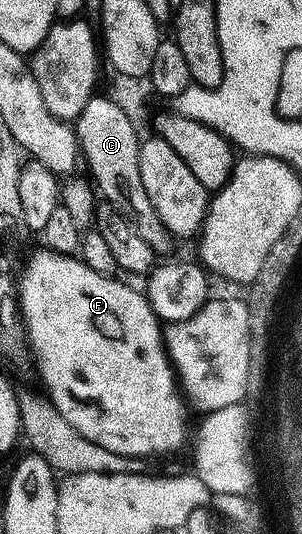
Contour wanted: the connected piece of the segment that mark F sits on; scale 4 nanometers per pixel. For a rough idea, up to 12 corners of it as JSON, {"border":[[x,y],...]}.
{"border":[[39,248],[20,313],[49,401],[125,458],[186,446],[145,293]]}

